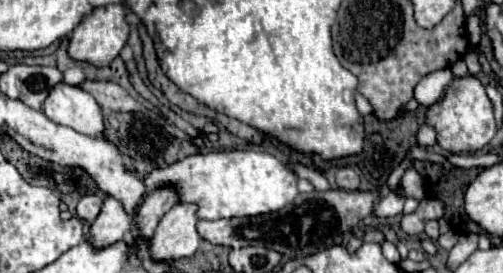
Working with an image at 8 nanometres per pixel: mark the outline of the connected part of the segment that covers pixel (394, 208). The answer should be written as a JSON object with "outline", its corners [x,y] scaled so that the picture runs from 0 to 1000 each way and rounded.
{"outline":[[[775,700],[775,714],[759,722],[748,744],[744,788],[748,795],[779,795],[779,788],[791,788],[791,780],[799,780],[799,744],[803,744],[803,722],[795,722],[783,700]]]}

